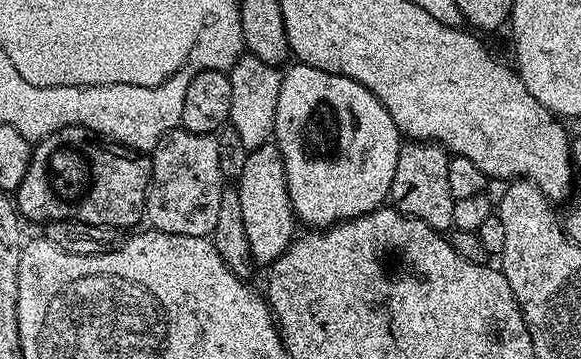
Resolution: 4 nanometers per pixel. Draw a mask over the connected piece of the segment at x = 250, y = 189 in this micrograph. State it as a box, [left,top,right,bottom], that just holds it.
[237,145,297,265]

